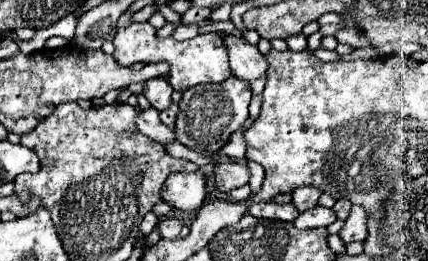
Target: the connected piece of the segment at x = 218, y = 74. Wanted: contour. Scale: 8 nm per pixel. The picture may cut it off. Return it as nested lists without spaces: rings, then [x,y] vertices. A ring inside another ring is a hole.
[[[132,22],[128,28],[118,28],[114,36],[114,60],[118,66],[132,66],[136,62],[170,62],[170,86],[174,90],[186,90],[196,84],[222,82],[232,76],[228,66],[228,50],[218,34],[196,36],[186,42],[172,38],[158,40],[156,28],[150,22]]]

